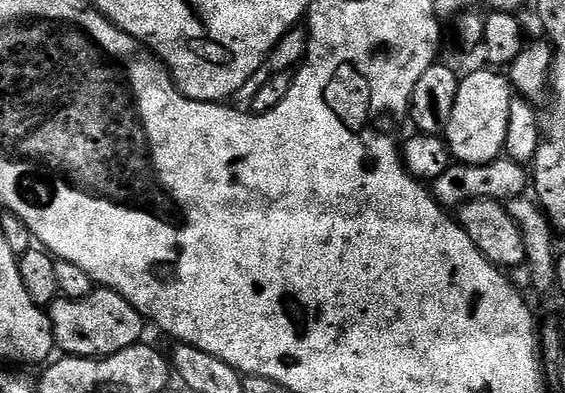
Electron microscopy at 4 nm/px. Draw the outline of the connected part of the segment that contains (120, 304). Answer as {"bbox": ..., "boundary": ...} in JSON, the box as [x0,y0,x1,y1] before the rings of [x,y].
{"bbox":[47,287,146,359],"boundary":[[[103,287],[93,288],[86,299],[74,299],[71,301],[68,297],[60,297],[52,302],[47,310],[48,317],[52,321],[52,334],[56,340],[56,349],[61,354],[69,357],[99,357],[101,359],[114,355],[118,351],[126,351],[130,347],[141,344],[146,328],[146,322],[142,314],[135,309],[122,295],[118,295],[112,289]]]}

